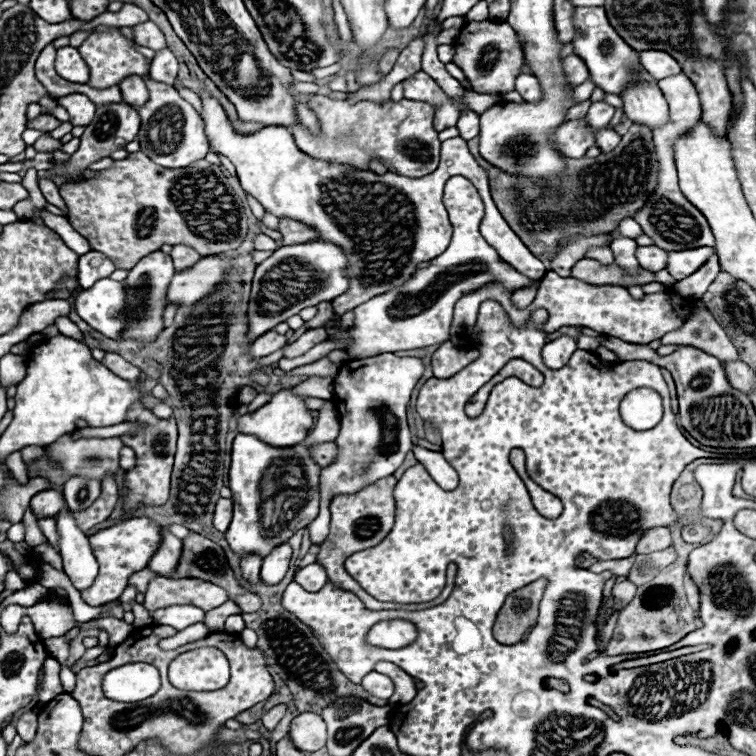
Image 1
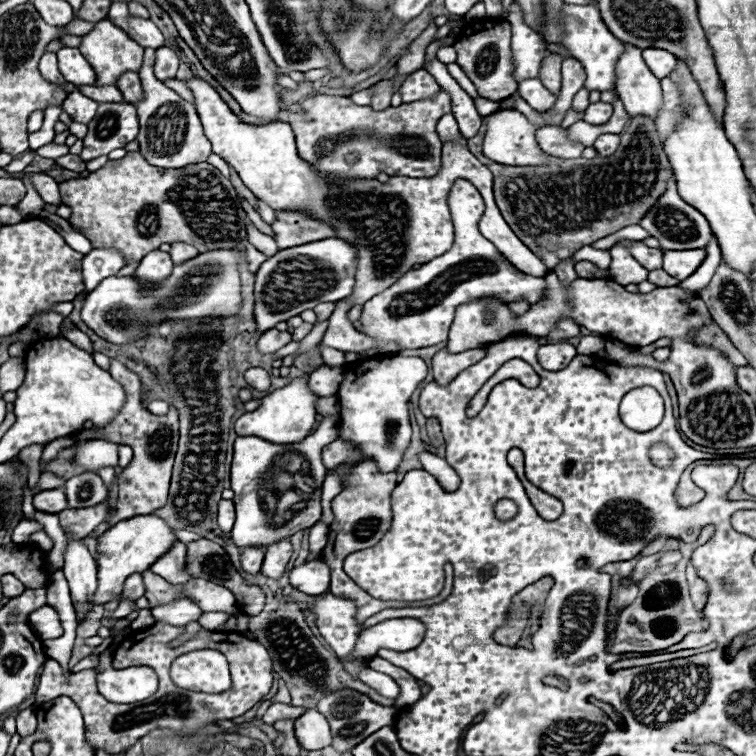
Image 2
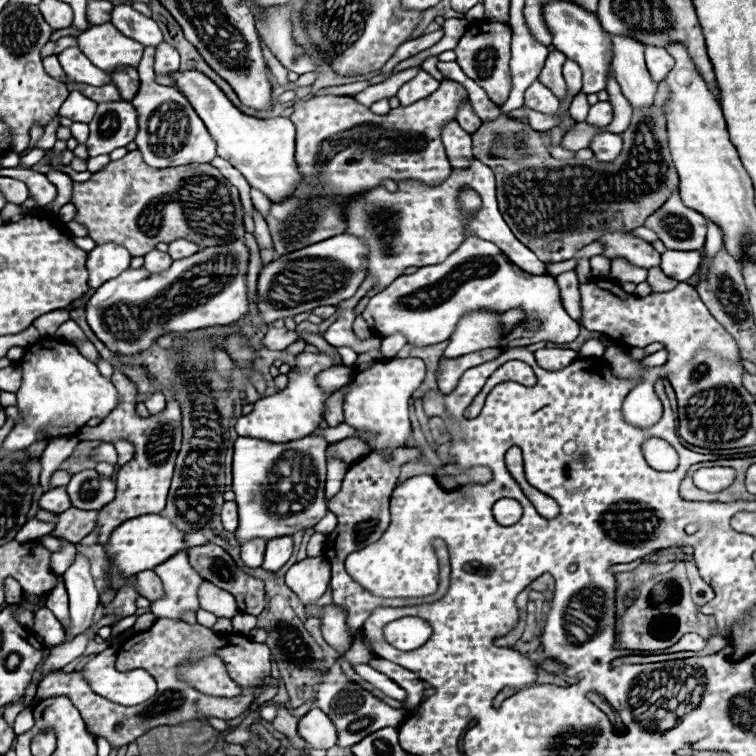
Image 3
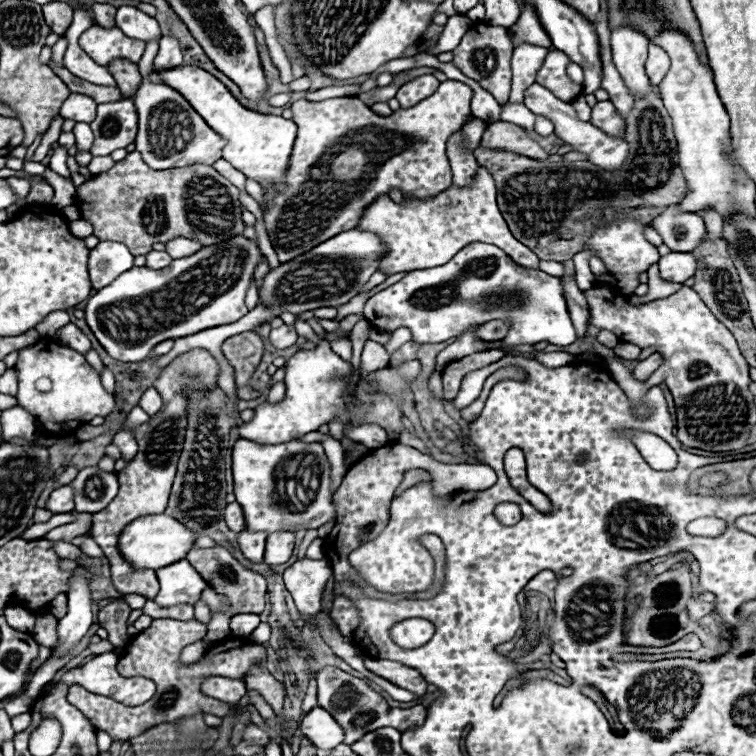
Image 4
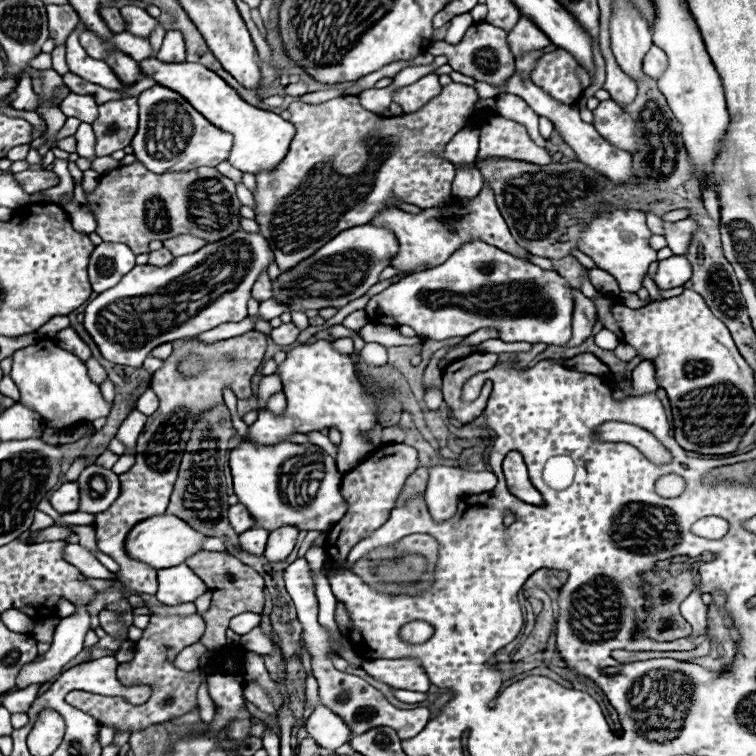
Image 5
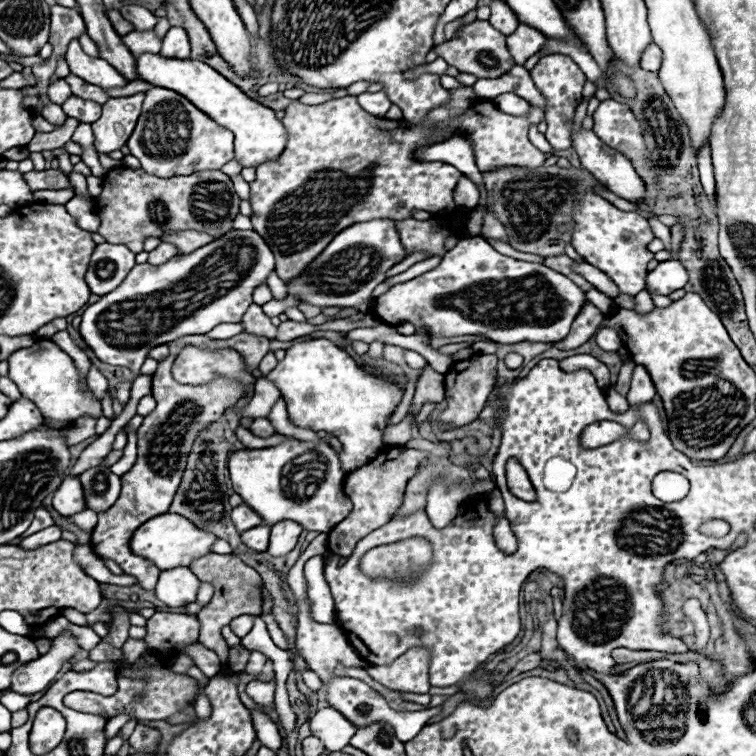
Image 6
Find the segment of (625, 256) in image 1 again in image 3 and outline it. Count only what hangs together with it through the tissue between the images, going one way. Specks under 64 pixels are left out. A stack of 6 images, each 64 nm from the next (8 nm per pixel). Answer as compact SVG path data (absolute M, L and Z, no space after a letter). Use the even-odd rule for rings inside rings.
M614 258L612 260L612 280L620 282L620 284L626 284L626 282L634 282L634 284L640 284L646 282L648 270L646 268L638 268L634 264L630 264L626 258Z

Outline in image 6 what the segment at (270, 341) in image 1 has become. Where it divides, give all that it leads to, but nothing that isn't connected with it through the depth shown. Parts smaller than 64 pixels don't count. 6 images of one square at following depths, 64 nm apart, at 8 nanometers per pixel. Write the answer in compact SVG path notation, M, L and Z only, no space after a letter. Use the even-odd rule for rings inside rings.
M288 320L288 322L282 322L282 324L278 326L276 340L280 340L280 342L292 342L292 340L296 340L296 338L300 338L300 336L310 334L312 330L314 330L314 326L310 326L308 322L300 324L300 322Z

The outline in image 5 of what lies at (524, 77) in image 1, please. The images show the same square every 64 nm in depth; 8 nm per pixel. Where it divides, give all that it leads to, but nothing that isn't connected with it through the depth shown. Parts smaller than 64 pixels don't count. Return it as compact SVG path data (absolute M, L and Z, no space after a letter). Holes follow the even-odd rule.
M514 74L508 84L506 84L506 90L520 96L538 116L546 116L558 130L558 134L562 136L562 140L576 152L578 160L588 164L590 168L594 168L596 172L600 172L602 176L608 176L610 180L614 180L616 184L622 184L622 182L628 182L632 178L632 168L630 168L630 162L632 162L632 156L626 152L626 150L620 150L612 144L608 144L606 138L602 138L596 128L588 122L582 122L580 116L578 116L578 108L576 106L566 106L562 102L556 102L554 98L550 98L550 94L546 94L540 86L532 84L530 80L522 80L518 74Z

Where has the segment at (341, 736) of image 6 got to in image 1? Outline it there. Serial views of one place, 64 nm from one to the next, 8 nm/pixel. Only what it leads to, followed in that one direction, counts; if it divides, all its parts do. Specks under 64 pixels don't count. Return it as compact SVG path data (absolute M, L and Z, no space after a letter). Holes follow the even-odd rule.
M302 712L290 722L290 740L302 752L316 752L326 744L326 724L314 712Z

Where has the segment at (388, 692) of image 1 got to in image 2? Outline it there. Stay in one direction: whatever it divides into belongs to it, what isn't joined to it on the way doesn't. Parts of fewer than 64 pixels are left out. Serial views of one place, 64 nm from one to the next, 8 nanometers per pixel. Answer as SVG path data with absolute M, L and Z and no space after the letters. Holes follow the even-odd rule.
M366 668L366 672L360 672L360 680L362 680L364 684L368 684L372 690L376 690L378 694L382 694L382 696L396 698L396 696L400 694L398 684L396 684L390 676L386 676L386 674L382 674L382 672L376 672L376 670L372 670L372 668Z

